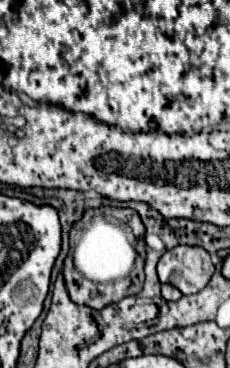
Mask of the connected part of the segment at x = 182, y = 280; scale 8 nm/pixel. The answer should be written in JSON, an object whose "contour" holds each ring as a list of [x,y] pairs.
{"contour":[[[178,245],[158,261],[160,283],[170,283],[182,295],[192,295],[206,287],[214,273],[214,263],[202,247]]]}

